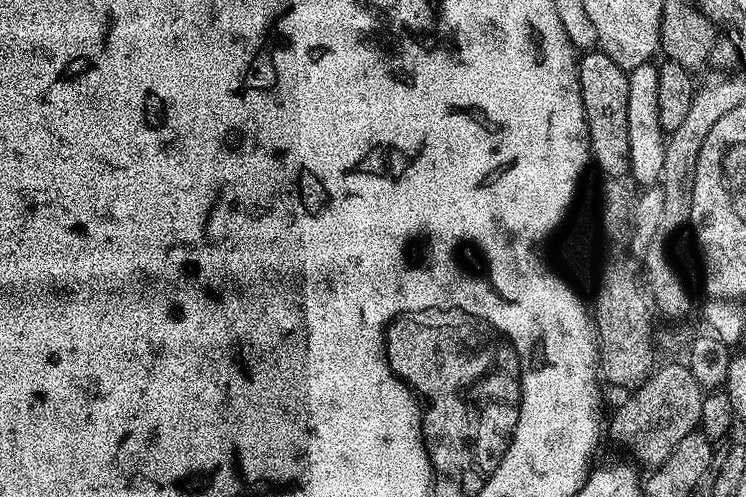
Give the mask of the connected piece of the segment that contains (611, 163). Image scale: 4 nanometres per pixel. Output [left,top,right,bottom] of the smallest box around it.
[578,50,631,178]

